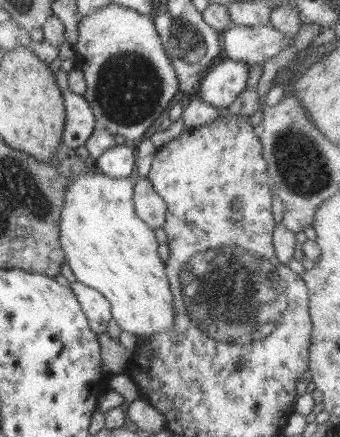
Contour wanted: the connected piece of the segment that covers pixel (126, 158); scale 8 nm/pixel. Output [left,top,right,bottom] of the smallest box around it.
[92,140,135,179]

